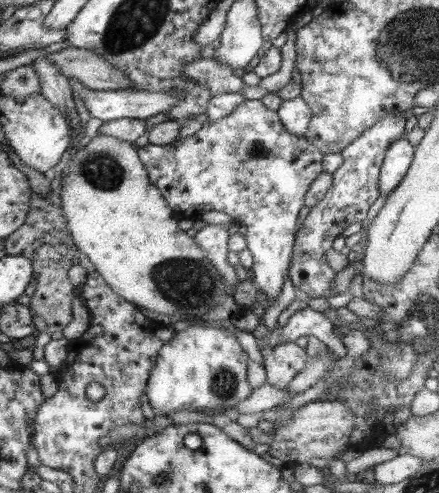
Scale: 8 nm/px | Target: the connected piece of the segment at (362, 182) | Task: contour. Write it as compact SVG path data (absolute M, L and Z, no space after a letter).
M406 111L399 114L389 114L381 118L379 122L365 130L358 140L349 144L340 154L343 156L343 165L340 166L333 176L332 187L328 190L325 198L312 207L304 224L299 226L299 233L295 236L294 259L291 262L290 279L294 286L304 292L309 298L325 297L326 299L333 296L333 280L337 278L334 268L326 261L326 252L332 248L332 240L338 238L344 228L353 223L359 223L368 217L370 206L380 197L380 176L382 171L383 160L386 158L386 152L395 140L404 137L404 122L406 122Z

